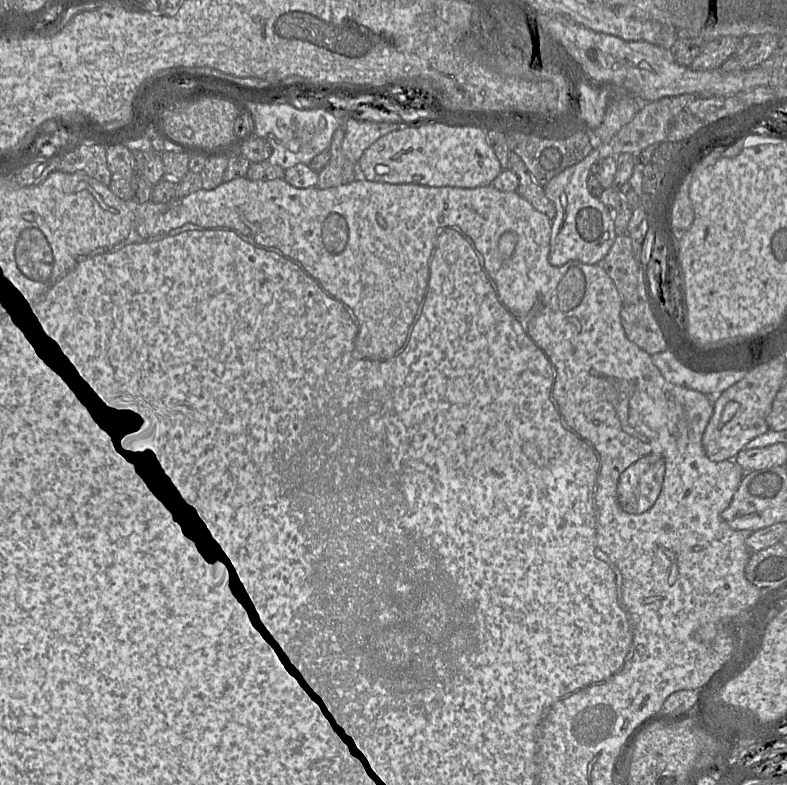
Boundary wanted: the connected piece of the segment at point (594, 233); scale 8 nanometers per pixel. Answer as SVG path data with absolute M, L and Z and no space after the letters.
M591 151L582 161L566 168L544 186L546 196L556 208L556 215L552 219L549 253L549 262L553 266L562 266L571 260L600 263L617 237L612 210L588 189L587 180L592 165L596 165L593 156Z

